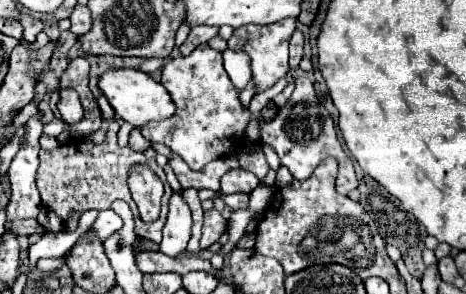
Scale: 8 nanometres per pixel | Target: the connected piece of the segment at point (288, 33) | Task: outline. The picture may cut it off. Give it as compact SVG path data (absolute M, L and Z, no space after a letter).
M290 17L290 19L282 19L278 23L270 23L270 25L246 25L242 29L236 29L236 33L228 39L228 47L234 51L244 51L250 55L252 59L252 79L256 81L258 91L264 91L268 87L272 87L280 77L284 77L288 73L288 41L292 37L292 33L296 31L298 19Z

